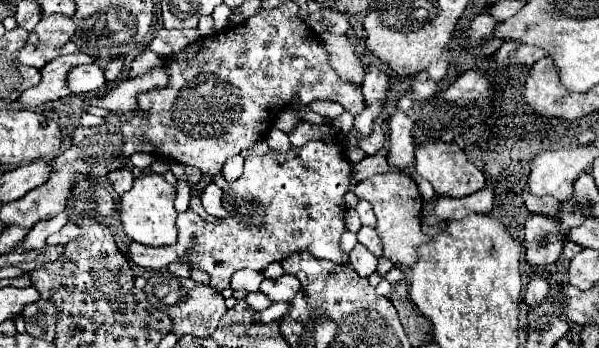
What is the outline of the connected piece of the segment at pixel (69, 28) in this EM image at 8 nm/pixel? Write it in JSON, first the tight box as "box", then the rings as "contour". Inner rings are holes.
{"box":[19,16,75,68],"contour":[[[43,16],[29,34],[25,48],[19,52],[19,62],[33,68],[43,68],[53,58],[61,56],[61,46],[75,34],[75,22],[67,16]]]}

